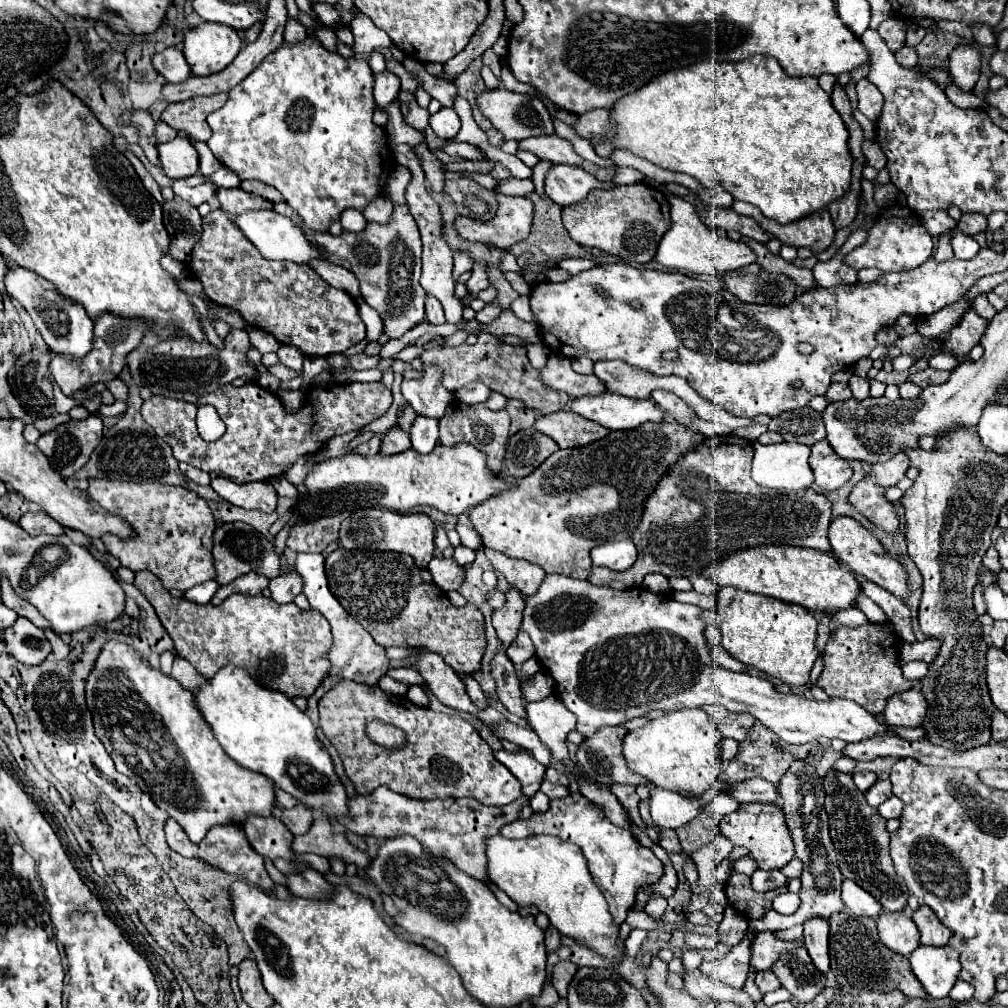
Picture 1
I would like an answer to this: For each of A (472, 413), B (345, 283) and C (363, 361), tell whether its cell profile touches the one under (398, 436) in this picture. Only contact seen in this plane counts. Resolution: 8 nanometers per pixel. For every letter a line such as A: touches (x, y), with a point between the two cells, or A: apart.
A: apart
B: apart
C: apart

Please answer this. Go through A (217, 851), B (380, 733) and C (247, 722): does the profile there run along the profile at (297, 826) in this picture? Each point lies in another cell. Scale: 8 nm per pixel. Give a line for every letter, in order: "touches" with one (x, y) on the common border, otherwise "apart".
A: apart
B: apart
C: touches (307, 807)

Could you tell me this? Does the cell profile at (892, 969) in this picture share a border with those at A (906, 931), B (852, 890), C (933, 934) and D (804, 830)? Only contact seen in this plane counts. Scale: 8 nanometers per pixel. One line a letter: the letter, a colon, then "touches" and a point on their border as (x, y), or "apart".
A: touches (886, 945)
B: touches (859, 915)
C: apart
D: touches (835, 911)

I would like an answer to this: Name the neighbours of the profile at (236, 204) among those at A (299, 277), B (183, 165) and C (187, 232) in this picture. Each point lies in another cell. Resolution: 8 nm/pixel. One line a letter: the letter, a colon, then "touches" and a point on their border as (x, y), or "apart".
A: touches (225, 211)
B: apart
C: apart

